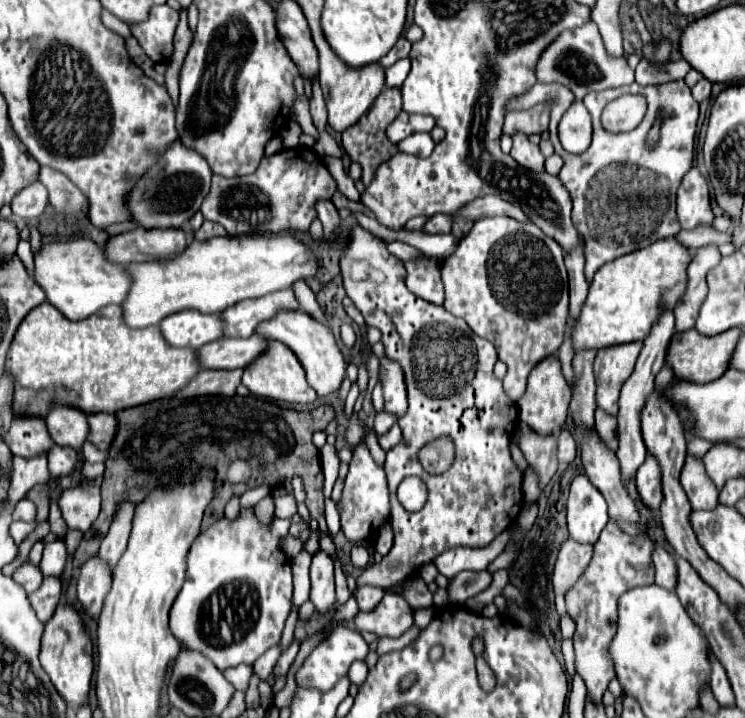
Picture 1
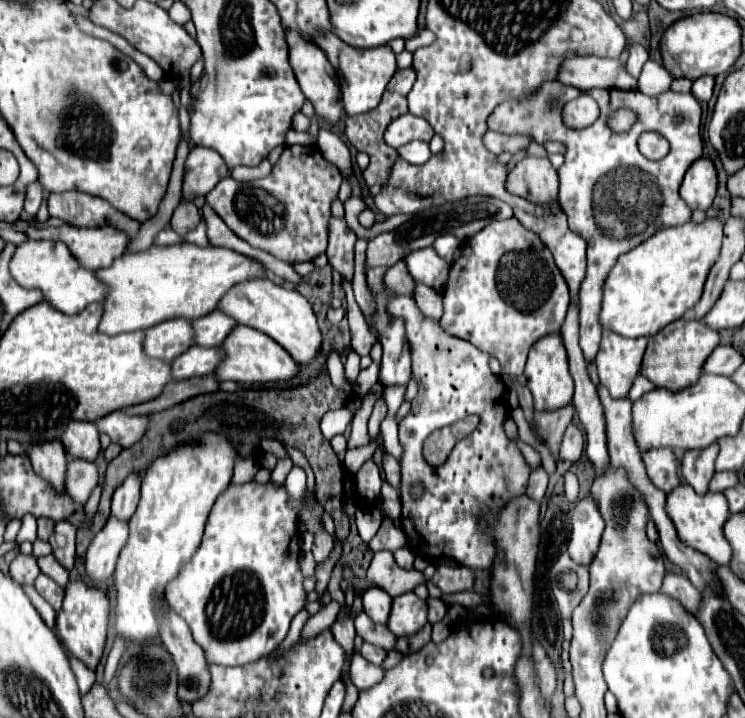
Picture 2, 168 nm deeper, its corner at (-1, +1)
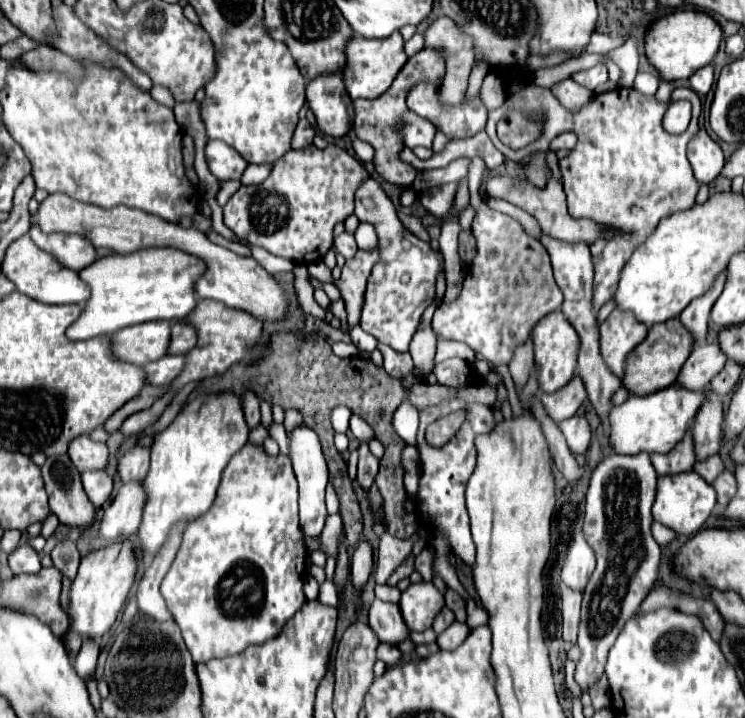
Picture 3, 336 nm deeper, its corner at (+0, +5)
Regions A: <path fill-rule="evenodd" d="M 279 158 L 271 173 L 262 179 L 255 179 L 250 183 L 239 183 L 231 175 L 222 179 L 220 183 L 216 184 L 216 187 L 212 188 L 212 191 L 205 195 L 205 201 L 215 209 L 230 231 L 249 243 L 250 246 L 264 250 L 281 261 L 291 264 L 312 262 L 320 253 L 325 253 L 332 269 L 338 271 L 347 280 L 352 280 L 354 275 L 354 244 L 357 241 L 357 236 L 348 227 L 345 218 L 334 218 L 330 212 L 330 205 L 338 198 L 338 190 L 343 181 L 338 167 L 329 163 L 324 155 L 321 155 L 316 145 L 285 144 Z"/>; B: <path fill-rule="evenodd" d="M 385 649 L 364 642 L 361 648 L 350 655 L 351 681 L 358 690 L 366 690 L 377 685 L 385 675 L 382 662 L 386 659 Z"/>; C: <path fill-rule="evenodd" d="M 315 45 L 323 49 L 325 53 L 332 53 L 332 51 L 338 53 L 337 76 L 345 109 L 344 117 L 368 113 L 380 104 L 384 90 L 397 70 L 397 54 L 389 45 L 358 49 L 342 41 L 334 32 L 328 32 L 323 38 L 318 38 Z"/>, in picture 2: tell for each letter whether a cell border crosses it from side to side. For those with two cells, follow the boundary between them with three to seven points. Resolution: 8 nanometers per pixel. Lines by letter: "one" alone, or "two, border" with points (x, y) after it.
A: two, border (333, 217), (328, 222), (328, 240), (325, 252)
B: two, border (358, 649), (368, 660), (381, 666)
C: one

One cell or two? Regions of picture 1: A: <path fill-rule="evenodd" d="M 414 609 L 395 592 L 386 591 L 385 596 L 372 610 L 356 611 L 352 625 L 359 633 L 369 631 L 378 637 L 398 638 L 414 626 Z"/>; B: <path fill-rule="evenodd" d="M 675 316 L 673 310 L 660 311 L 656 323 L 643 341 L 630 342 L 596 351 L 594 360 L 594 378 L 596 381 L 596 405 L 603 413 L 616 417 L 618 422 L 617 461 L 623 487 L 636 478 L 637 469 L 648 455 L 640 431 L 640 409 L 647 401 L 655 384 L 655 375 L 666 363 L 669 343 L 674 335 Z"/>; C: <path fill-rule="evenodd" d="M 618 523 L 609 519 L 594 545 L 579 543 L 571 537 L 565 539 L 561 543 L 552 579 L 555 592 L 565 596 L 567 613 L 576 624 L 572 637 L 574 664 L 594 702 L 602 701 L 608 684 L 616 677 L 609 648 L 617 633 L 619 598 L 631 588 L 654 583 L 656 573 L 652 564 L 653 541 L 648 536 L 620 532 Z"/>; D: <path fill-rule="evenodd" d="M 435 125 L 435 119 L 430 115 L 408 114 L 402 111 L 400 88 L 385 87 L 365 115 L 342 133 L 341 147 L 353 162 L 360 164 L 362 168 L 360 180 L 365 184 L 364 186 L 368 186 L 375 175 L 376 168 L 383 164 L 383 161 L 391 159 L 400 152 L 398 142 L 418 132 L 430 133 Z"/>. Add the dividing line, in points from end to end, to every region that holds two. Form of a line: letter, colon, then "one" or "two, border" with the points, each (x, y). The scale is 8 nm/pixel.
A: one
B: two, border (642, 341), (634, 367), (620, 387), (616, 416)
C: two, border (594, 545), (590, 560), (580, 575), (565, 591), (564, 595)
D: two, border (402, 111), (387, 127), (387, 135), (397, 143)

